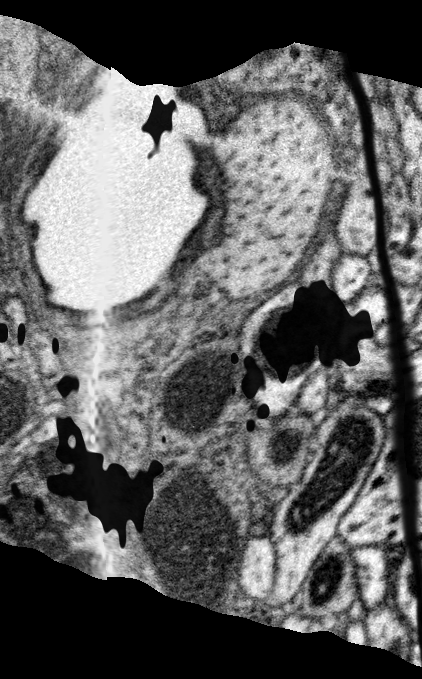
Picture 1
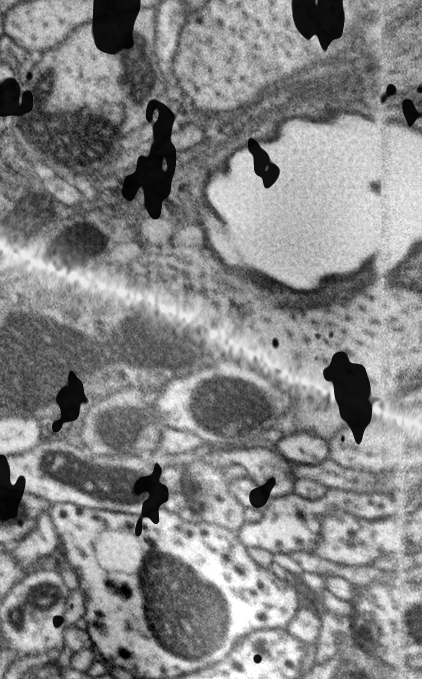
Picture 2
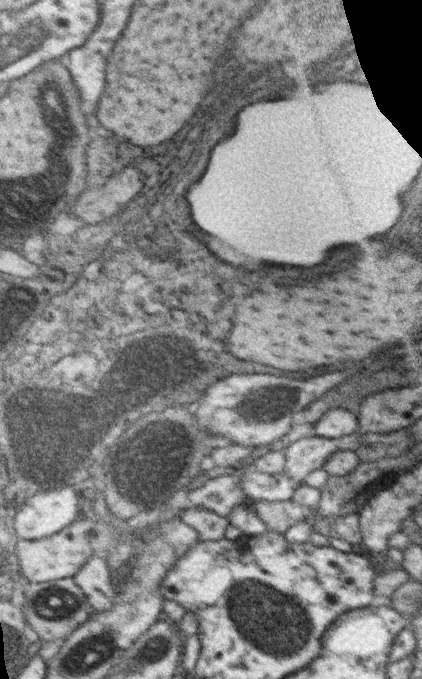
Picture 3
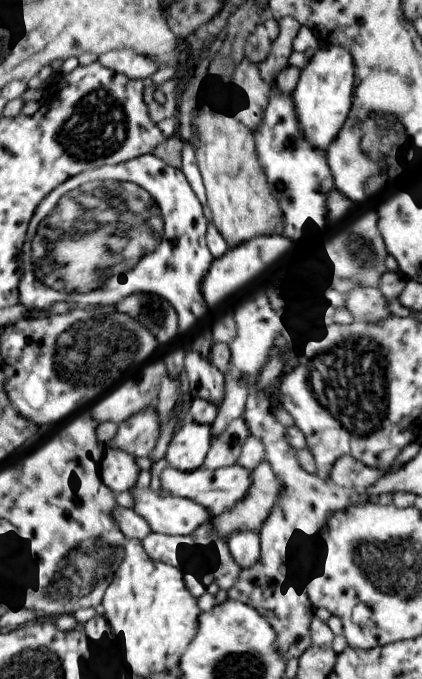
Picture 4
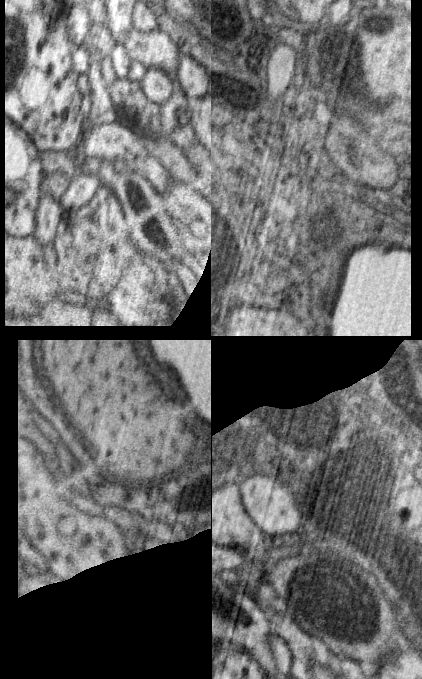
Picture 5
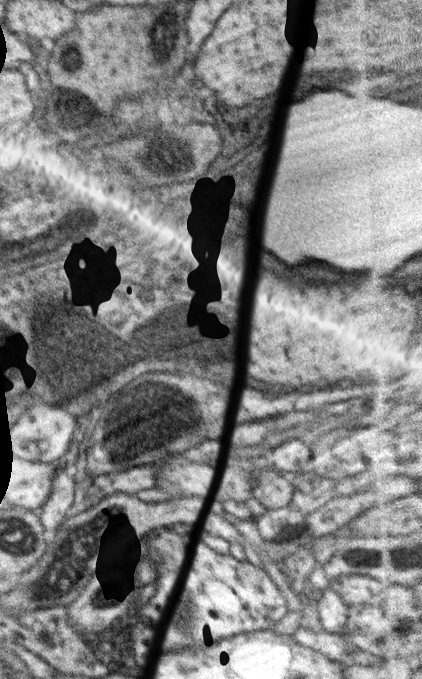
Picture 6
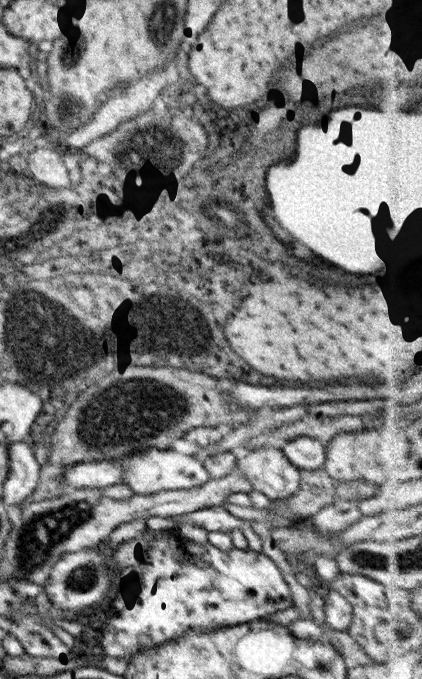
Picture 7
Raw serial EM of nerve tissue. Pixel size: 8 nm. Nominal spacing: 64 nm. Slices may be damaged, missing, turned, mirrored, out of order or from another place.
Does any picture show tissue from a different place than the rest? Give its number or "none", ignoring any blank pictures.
4

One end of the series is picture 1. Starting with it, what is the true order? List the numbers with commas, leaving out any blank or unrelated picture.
1, 2, 3, 5, 6, 7

